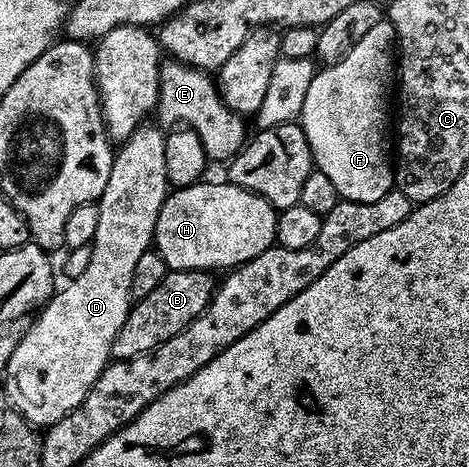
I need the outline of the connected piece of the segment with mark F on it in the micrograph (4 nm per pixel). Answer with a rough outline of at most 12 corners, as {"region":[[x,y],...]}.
{"region":[[381,18],[317,71],[298,117],[341,200],[394,188],[388,95]]}

